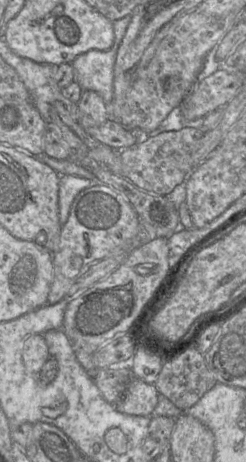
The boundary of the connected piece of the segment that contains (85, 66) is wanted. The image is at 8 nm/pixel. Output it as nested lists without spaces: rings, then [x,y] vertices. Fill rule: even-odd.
[[[125,16],[112,22],[114,28],[112,47],[106,51],[89,50],[78,55],[71,63],[74,69],[74,82],[77,82],[83,91],[97,92],[108,106],[110,117],[114,94],[116,55],[131,22],[131,16]]]

